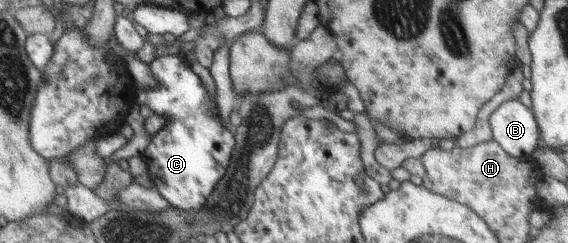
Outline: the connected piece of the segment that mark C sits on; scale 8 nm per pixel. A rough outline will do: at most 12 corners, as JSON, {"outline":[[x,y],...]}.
{"outline":[[174,55],[133,100],[170,120],[141,155],[171,207],[198,211],[229,170],[234,136]]}

